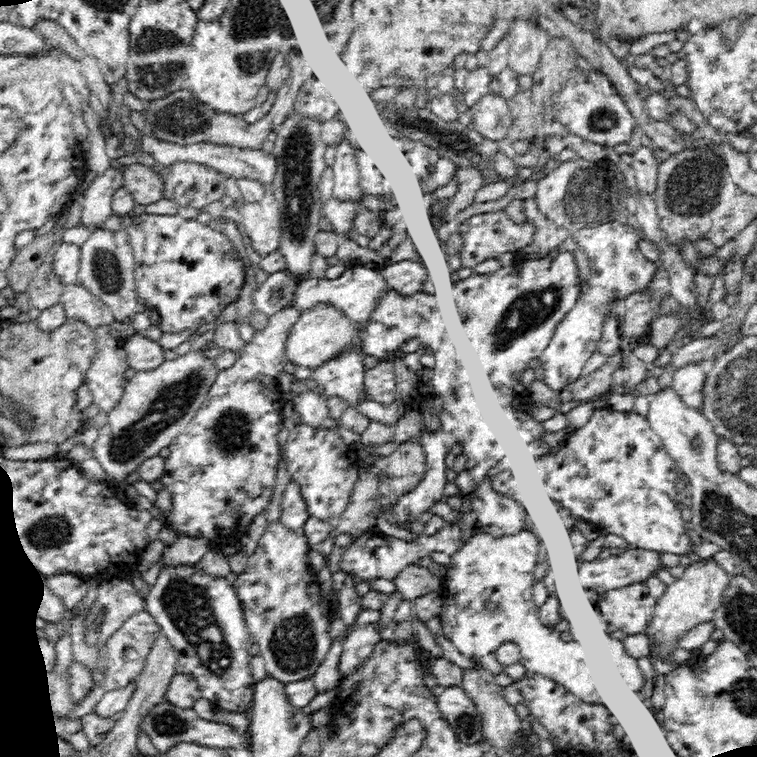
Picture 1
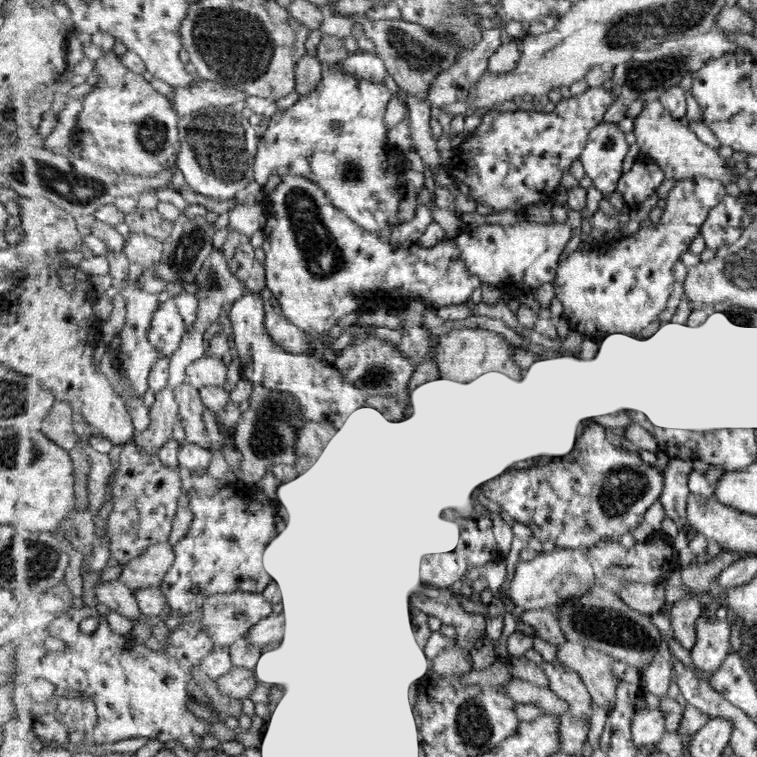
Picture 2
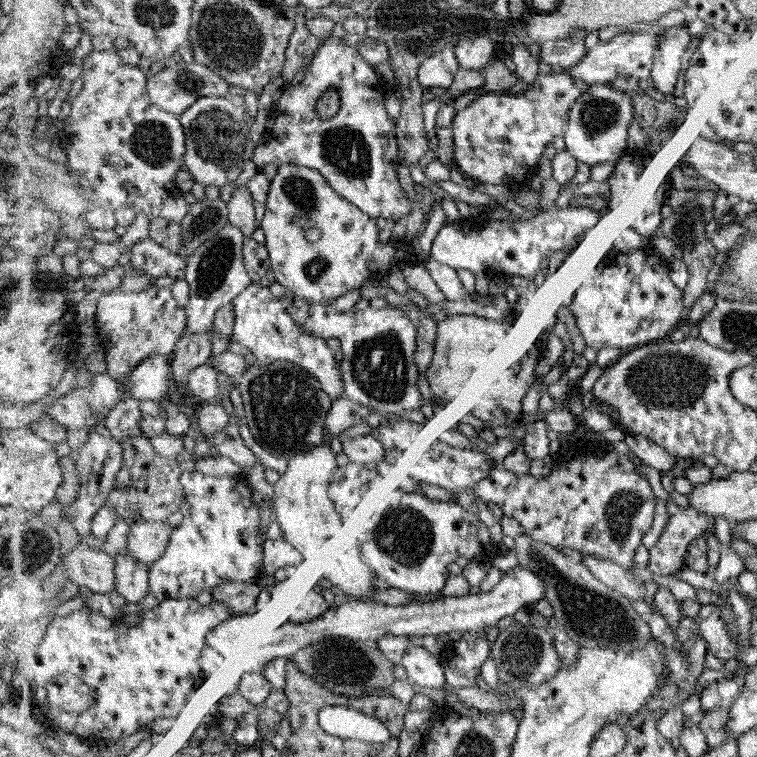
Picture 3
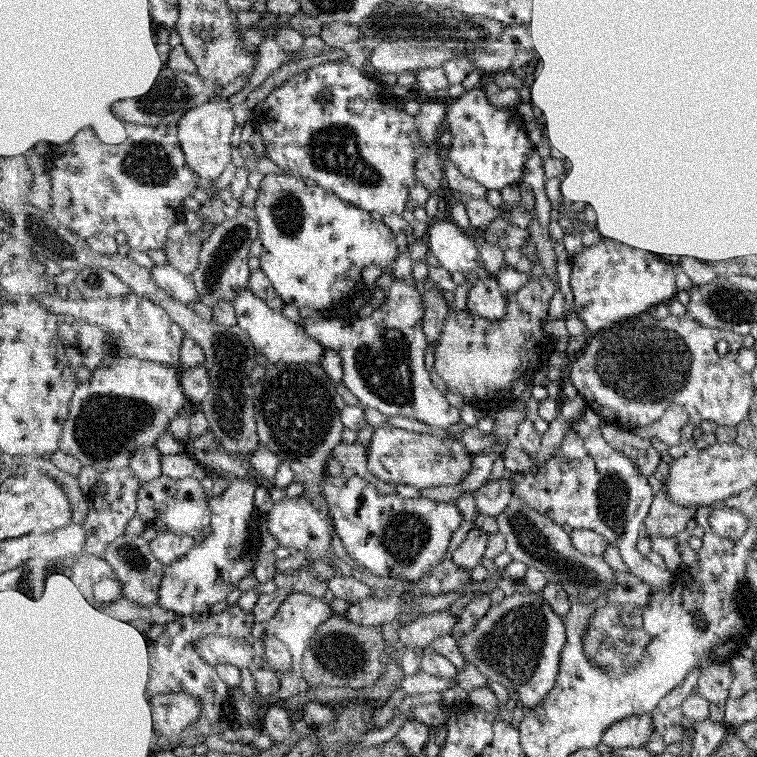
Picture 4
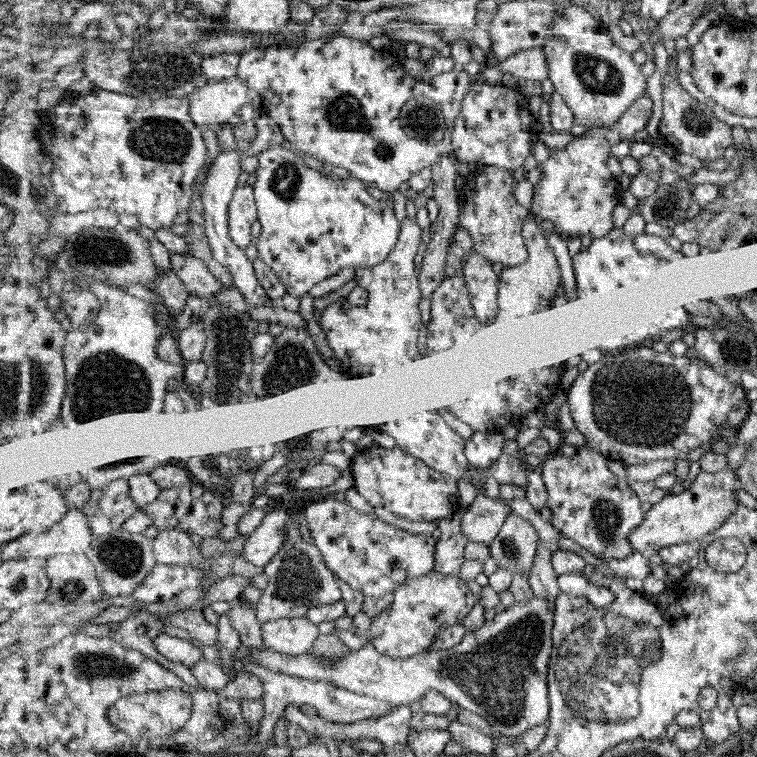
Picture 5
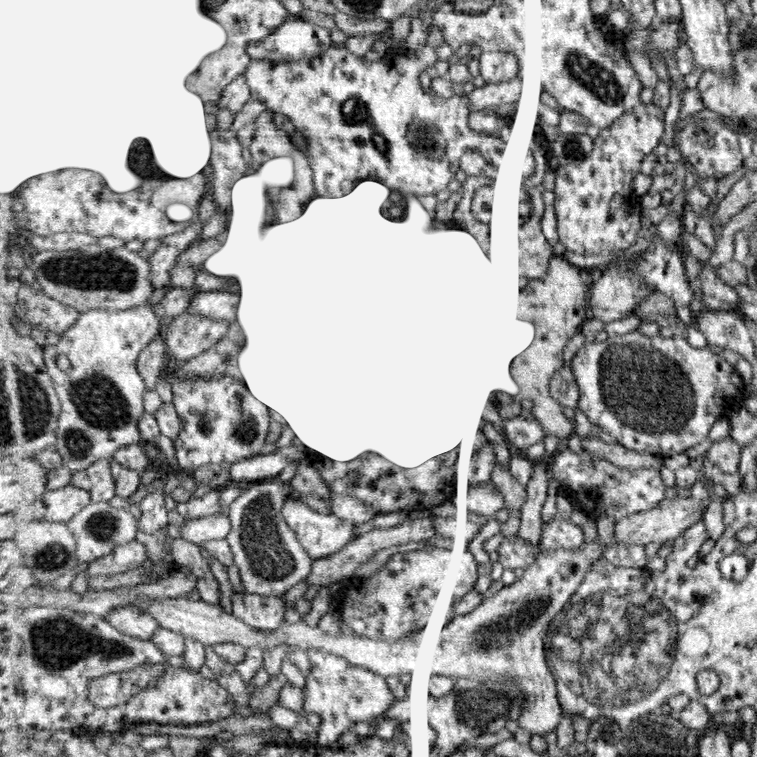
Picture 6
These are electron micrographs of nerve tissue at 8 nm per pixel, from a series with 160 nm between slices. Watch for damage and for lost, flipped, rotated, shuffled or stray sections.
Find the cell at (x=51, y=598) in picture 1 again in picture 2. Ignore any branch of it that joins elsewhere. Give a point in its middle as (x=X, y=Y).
(x=575, y=728)

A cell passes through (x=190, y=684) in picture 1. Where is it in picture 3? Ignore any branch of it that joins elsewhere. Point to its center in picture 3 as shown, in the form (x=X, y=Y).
(x=608, y=572)

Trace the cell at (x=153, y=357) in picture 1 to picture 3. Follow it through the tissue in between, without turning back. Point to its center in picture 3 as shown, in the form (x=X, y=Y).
(x=309, y=607)

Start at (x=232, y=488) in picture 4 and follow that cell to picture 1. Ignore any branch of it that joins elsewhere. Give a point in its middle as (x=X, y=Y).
(x=187, y=273)

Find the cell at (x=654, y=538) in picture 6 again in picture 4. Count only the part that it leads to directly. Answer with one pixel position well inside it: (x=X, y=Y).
(x=704, y=477)

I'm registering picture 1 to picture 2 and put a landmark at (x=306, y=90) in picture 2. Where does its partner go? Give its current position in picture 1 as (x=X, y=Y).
(x=666, y=263)

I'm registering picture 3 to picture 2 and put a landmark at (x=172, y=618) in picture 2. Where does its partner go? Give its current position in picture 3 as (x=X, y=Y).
(x=169, y=609)

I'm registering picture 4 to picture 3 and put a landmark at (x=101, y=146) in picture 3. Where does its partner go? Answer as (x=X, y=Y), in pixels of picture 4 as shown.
(x=97, y=165)

